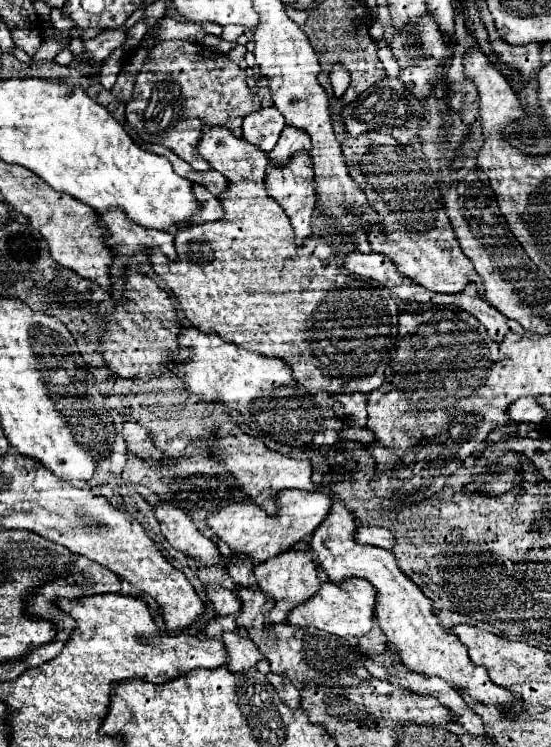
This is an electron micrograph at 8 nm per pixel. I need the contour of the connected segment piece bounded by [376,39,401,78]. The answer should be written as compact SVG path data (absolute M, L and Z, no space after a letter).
M380 39L380 41L376 41L376 45L378 45L378 57L380 61L382 61L387 75L398 78L401 68L394 59L392 53L390 53L390 49L386 47L386 41L384 41L384 39Z

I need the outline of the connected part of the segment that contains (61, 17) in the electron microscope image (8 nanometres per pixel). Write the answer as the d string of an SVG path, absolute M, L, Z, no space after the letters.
M52 9L52 25L58 29L58 31L66 31L66 29L72 29L76 27L76 23L70 21L70 17L66 17L60 9Z

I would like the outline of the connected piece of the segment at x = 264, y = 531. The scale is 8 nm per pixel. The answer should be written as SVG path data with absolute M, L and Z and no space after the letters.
M286 489L286 493L278 493L276 499L276 515L268 515L258 505L246 503L230 503L220 511L210 513L208 525L216 533L218 541L226 543L232 551L242 551L252 561L266 561L276 557L278 553L290 549L300 543L306 535L312 535L314 529L324 521L332 507L332 495L326 491L296 491Z

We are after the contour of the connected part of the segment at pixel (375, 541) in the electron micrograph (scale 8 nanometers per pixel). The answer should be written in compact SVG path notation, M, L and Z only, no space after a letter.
M360 525L356 529L356 543L360 543L360 545L374 545L374 547L382 547L382 549L392 551L396 541L394 541L394 537L392 537L392 533L388 529Z

